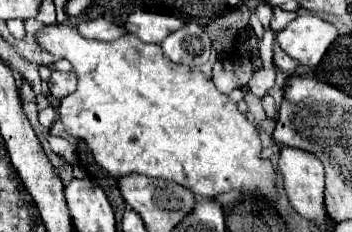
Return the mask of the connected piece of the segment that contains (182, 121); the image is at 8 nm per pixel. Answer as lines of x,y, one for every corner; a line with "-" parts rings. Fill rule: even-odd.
49,24
49,26
43,26
37,34
37,44
43,48
43,50
49,50
53,52
55,56
59,58
65,58
73,64
73,70
77,74
77,90
73,94
69,94
67,98
61,100
59,104
59,112
61,112
61,120
65,124
65,130
75,136
75,138
81,138
87,142
87,146
91,148
95,160
105,168
109,170
115,178
121,178
123,174
129,174
129,172
137,172
137,174
145,174
145,176
151,176
151,178
163,178
163,180
171,180
171,182
177,182
181,184
183,188
191,190
193,194
197,196
205,196
205,198
215,198
223,192
231,192
231,190
243,190
243,192
259,192
259,196
263,196
271,208
275,208
275,200
277,200
277,172
271,164
271,160
263,160
261,158
261,138
259,138
259,132
257,128
247,120
245,114
241,114
237,110
237,104
227,96
227,94
221,94
215,84
205,78
197,68
191,68
191,66
179,66
179,64
173,64
165,54
163,50
159,50
159,46
155,44
145,44
141,42
139,38
135,38
133,34
123,34
121,38
117,40
109,40
109,42
103,42
103,40
89,40
89,38
83,38
75,26
69,26
69,24

